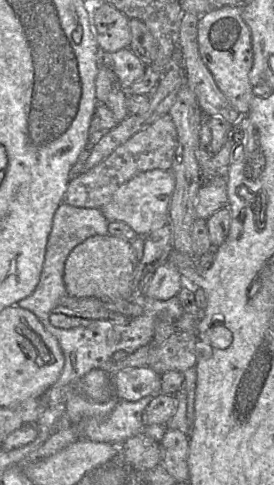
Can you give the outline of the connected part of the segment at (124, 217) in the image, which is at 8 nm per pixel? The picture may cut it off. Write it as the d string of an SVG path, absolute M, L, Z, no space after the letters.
M153 169L142 172L121 185L100 210L108 221L125 222L137 233L137 237L144 236L145 239L158 225L168 222L174 188L175 179L170 170Z

